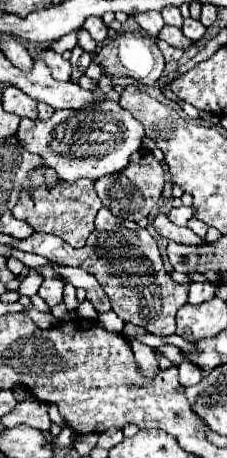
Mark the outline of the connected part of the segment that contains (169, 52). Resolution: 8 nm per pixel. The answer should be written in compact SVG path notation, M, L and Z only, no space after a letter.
M158 40L158 48L160 48L160 52L164 54L164 58L168 58L168 62L172 62L172 60L178 60L178 58L182 58L182 54L184 54L184 50L180 50L180 48L174 48L174 46L170 46L170 44L162 42L162 40Z

